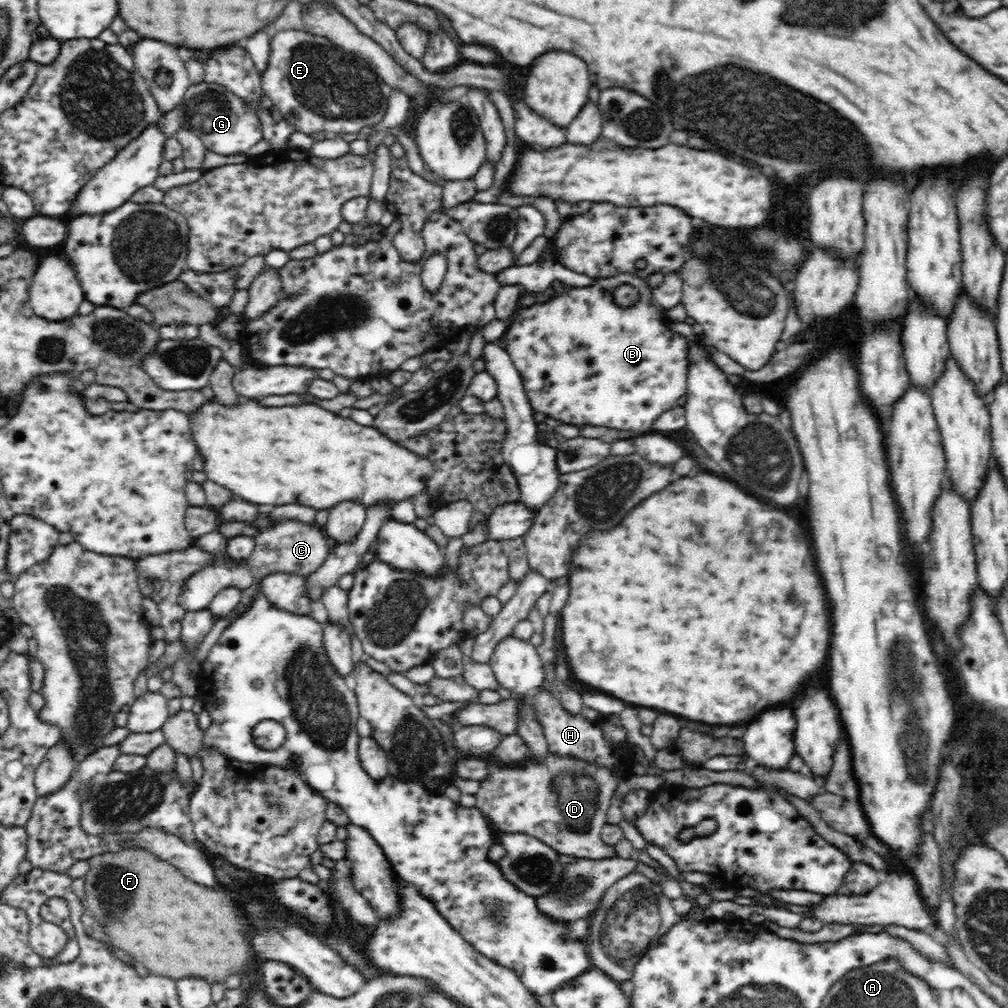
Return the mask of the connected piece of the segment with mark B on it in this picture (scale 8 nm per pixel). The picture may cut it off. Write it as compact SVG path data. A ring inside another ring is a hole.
M618 272L612 276L601 277L596 279L593 284L572 287L568 294L556 296L556 298L552 298L550 302L546 302L542 306L526 307L526 310L520 310L520 314L514 318L510 330L506 330L506 342L508 344L506 344L505 349L508 351L514 367L520 373L525 398L528 398L529 406L532 407L534 412L544 412L548 417L560 420L562 423L577 426L589 424L592 426L607 426L618 430L644 432L644 430L650 429L652 422L660 414L664 414L666 410L672 410L687 391L687 368L688 363L691 363L690 341L687 336L676 333L674 329L670 328L670 324L666 326L666 318L654 306L654 293L651 292L651 287L636 272ZM621 284L630 284L639 292L639 301L628 308L618 305L612 297L612 290L618 288Z

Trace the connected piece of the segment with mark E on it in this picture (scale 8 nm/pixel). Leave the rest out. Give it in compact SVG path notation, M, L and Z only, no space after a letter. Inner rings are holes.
M280 30L272 40L272 56L268 72L262 76L262 89L272 100L282 117L290 120L296 132L311 136L315 132L326 131L328 138L335 133L357 133L364 127L375 127L388 109L388 99L394 90L380 77L380 74L360 56L344 51L337 44L309 33L306 30Z

